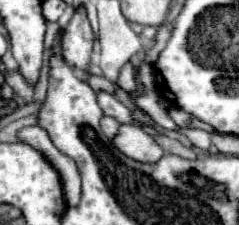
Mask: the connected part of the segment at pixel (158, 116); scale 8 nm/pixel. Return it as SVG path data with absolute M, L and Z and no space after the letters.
M157 91L145 92L142 96L132 98L132 101L161 127L177 131L178 126L168 117L167 110L159 105L160 95Z

